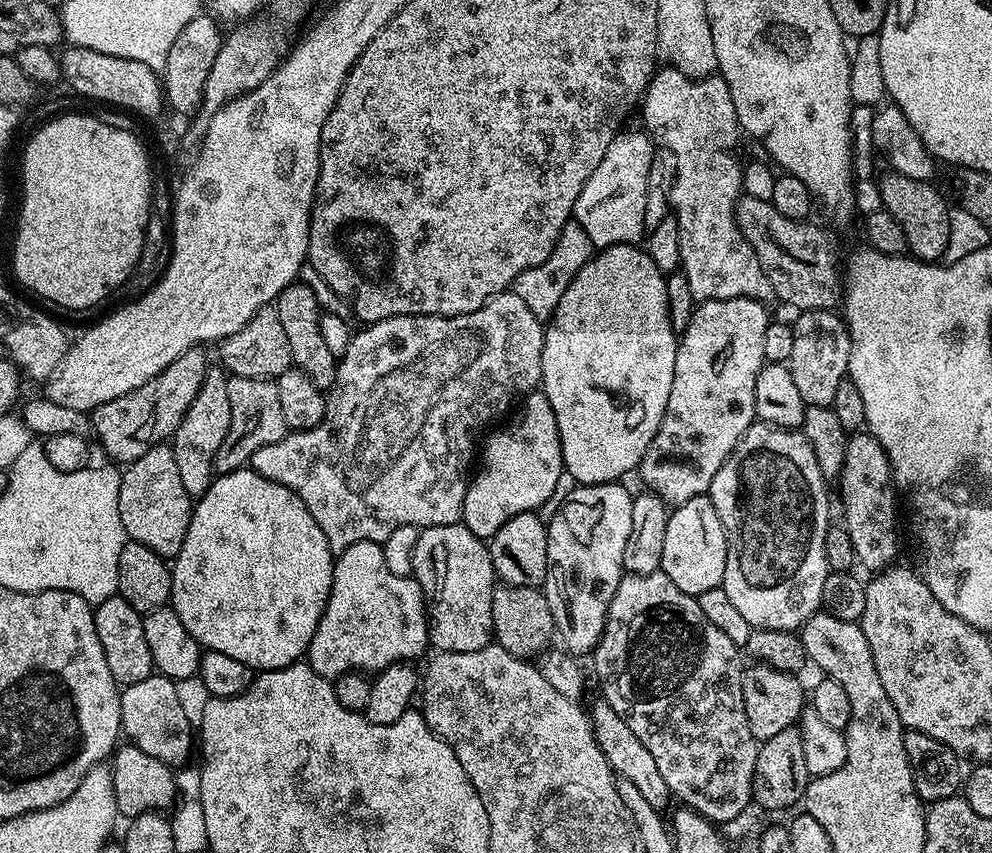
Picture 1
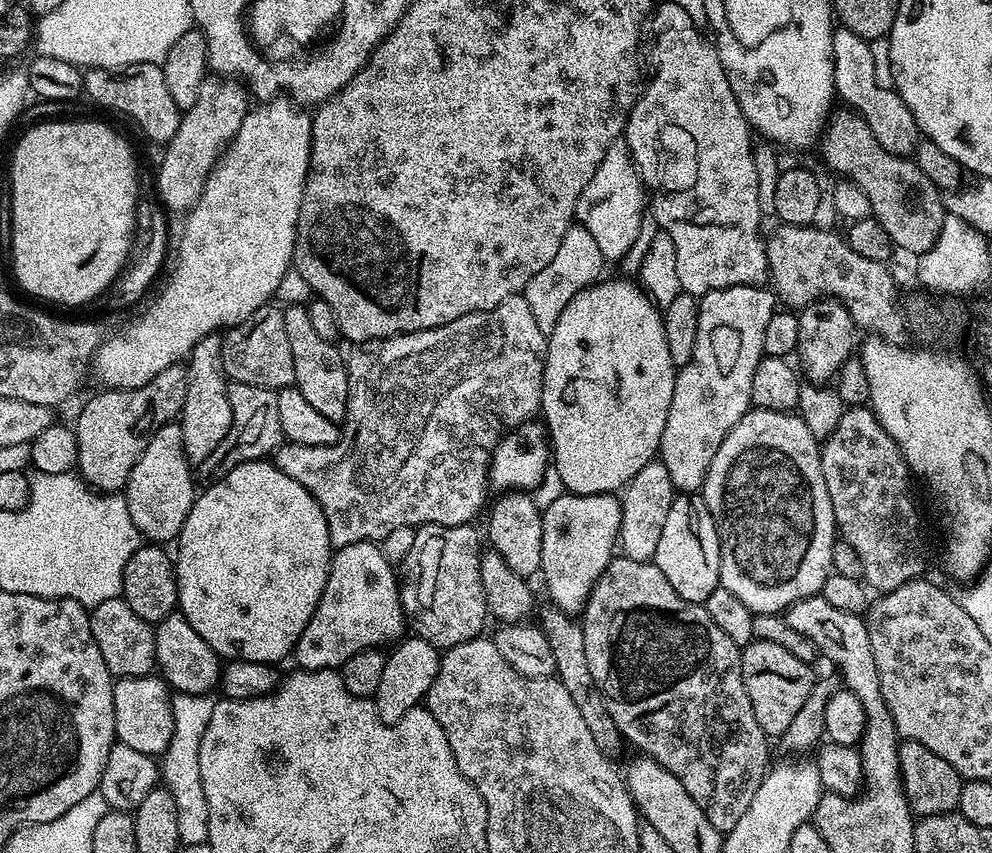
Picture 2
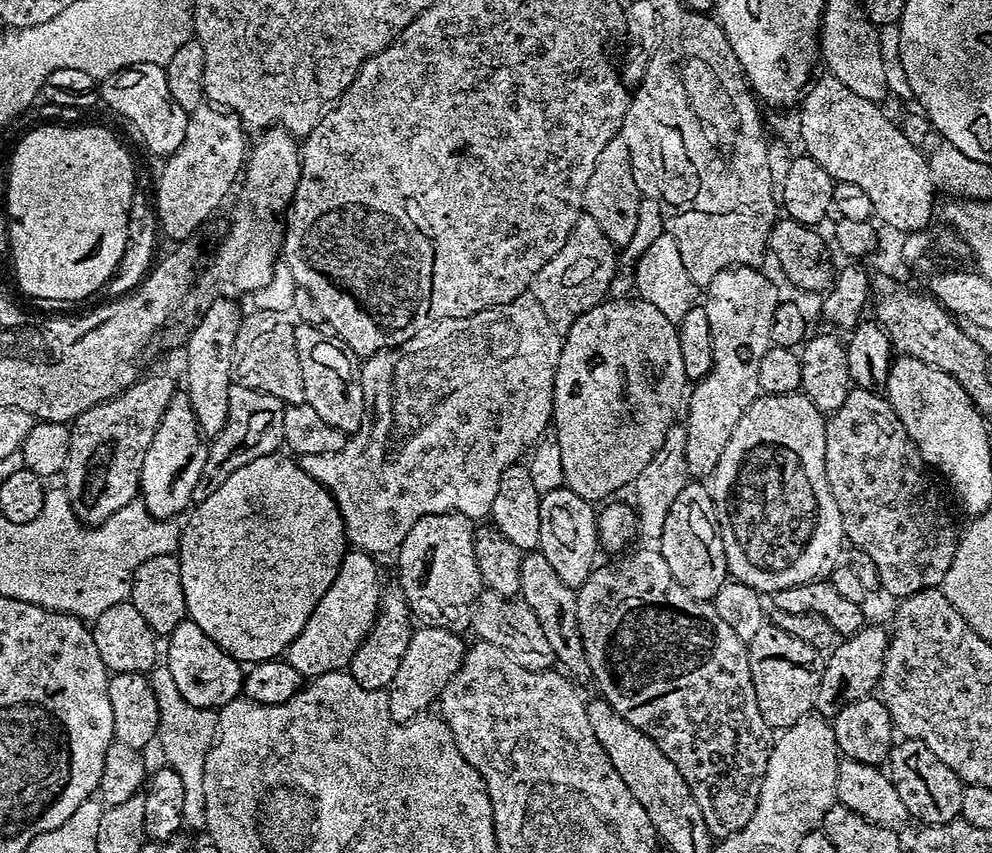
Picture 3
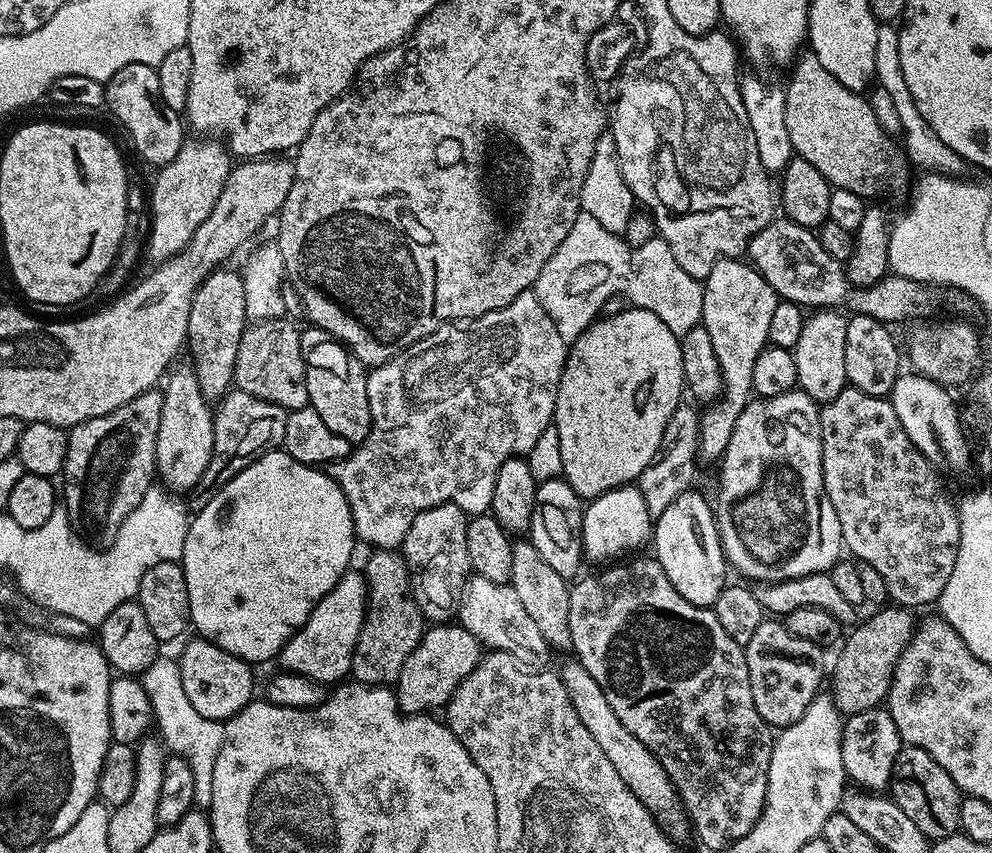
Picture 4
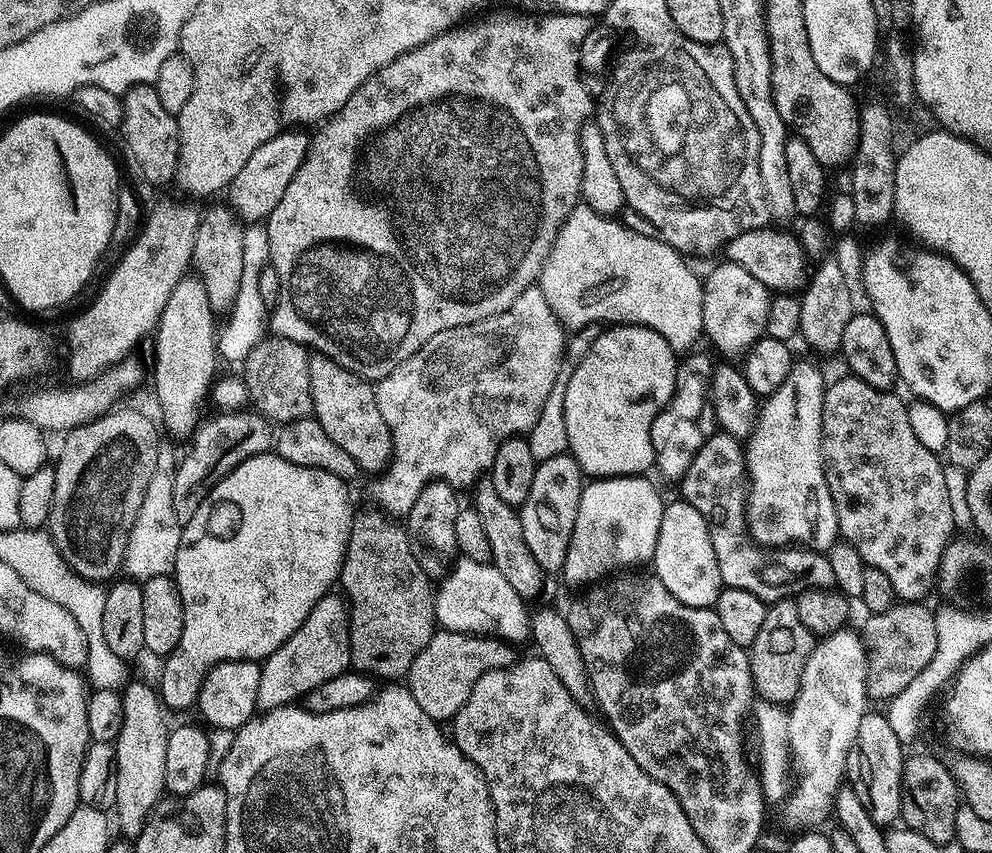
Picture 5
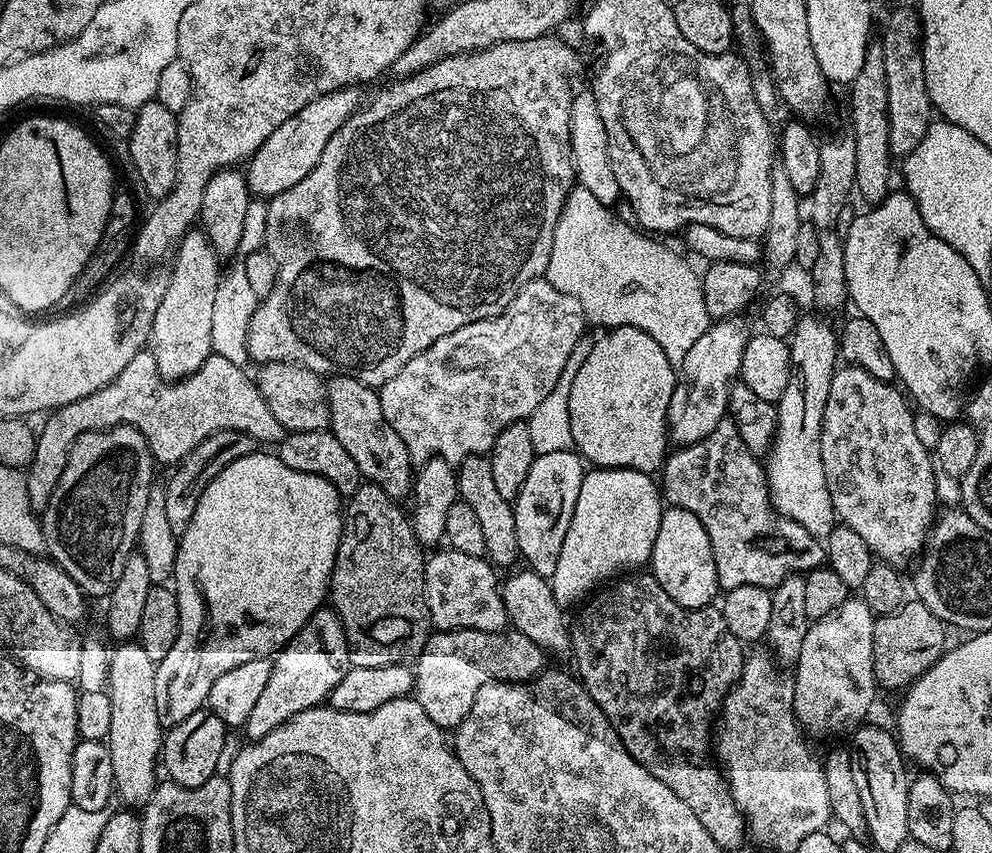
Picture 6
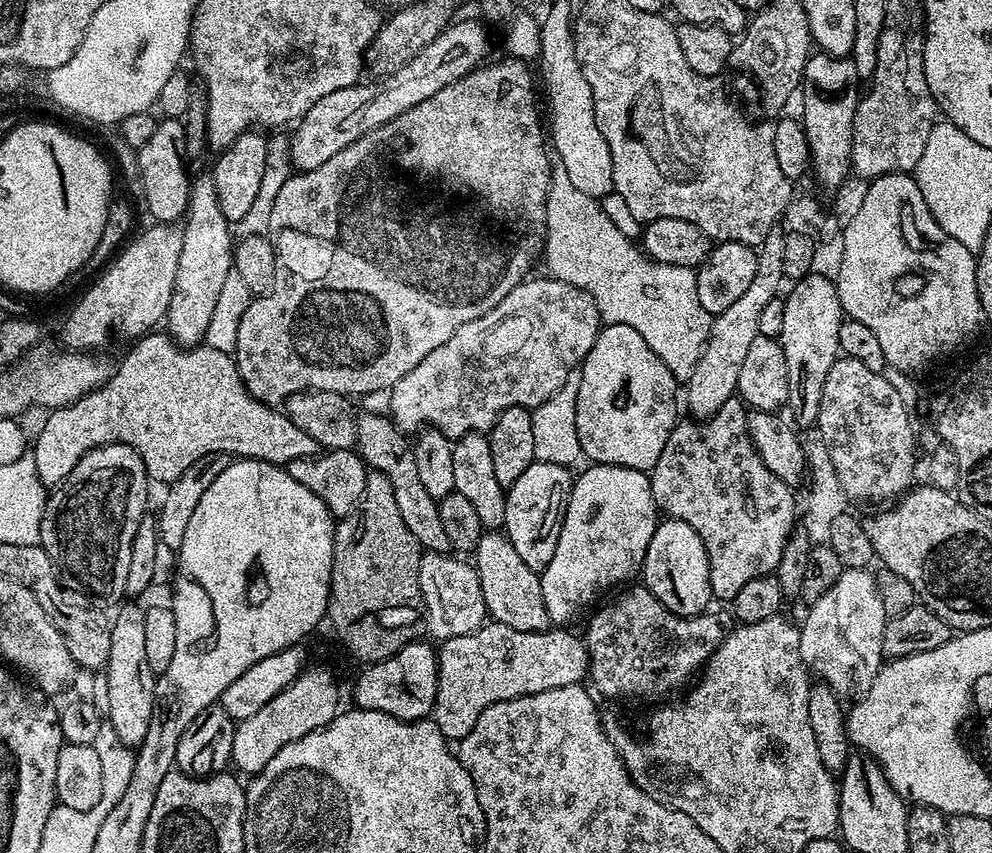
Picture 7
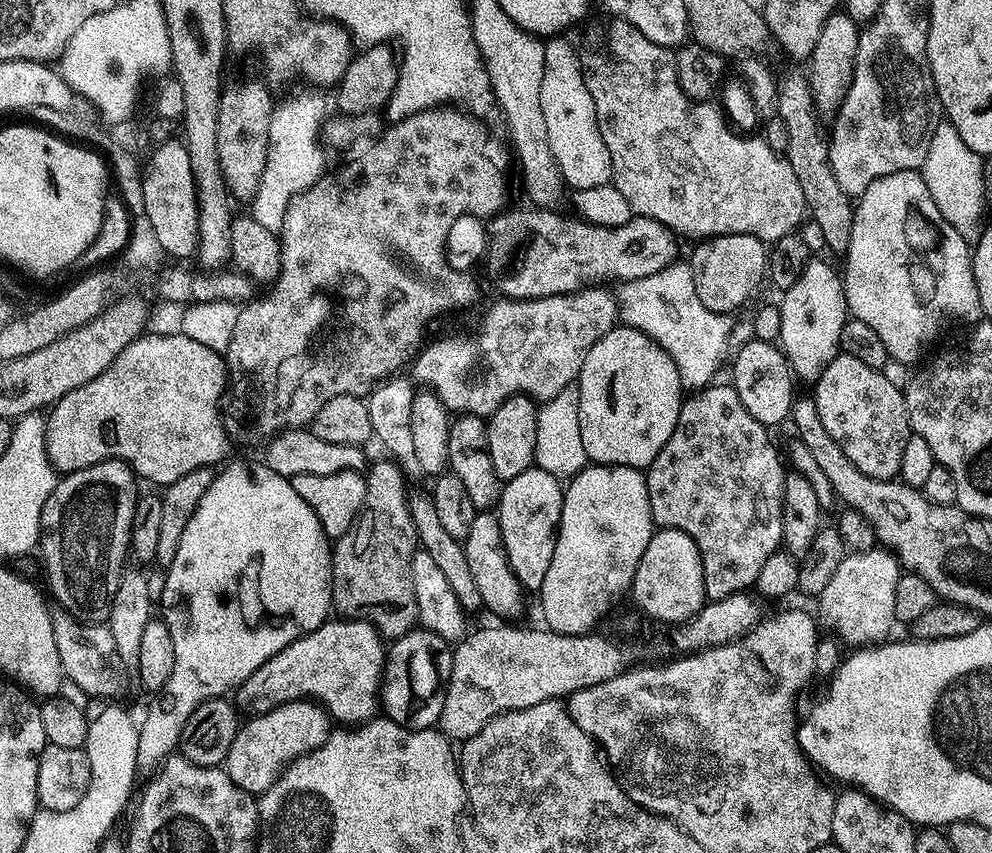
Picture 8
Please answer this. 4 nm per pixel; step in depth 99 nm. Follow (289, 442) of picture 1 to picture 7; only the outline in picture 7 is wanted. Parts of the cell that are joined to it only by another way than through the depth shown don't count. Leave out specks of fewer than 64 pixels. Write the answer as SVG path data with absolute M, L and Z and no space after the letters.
M555 278L548 280L525 279L494 310L466 322L456 331L450 342L442 342L438 350L430 350L406 378L390 389L392 412L390 419L401 432L416 434L425 426L436 428L449 438L459 438L478 432L491 432L501 412L511 408L534 409L550 398L566 382L566 374L584 363L590 346L598 338L602 327L600 311L580 288Z

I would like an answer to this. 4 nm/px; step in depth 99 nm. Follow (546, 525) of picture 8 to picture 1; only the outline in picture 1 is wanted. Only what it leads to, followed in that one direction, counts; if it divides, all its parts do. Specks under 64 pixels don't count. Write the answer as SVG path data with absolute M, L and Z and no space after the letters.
M623 483L586 484L573 487L553 514L548 525L548 569L542 585L546 602L550 602L550 614L556 623L555 635L571 655L584 658L595 649L600 641L604 623L608 617L608 603L612 600L620 577L624 572L622 553L626 550L626 538L630 538L631 491L623 488Z

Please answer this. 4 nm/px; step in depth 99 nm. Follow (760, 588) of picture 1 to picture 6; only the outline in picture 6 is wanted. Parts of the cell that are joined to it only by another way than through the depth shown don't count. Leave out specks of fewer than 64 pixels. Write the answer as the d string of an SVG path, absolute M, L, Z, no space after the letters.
M801 315L790 337L792 350L792 377L786 386L786 394L778 401L776 413L776 434L773 445L766 455L766 471L768 473L768 493L772 498L772 506L780 515L798 522L810 535L827 538L830 530L837 523L836 512L832 508L830 490L826 486L826 474L820 457L820 431L822 430L822 414L826 410L826 394L830 394L832 375L838 367L838 332L835 327L823 324L816 316Z

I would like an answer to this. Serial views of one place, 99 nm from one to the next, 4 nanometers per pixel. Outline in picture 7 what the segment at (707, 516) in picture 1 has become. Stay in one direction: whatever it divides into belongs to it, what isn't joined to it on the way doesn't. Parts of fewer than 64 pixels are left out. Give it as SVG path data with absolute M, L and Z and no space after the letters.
M664 518L657 523L654 538L650 538L650 546L646 550L642 569L643 576L643 587L652 592L654 598L658 598L658 602L662 602L662 606L666 606L666 610L679 616L699 616L707 609L704 607L708 603L713 603L714 597L710 586L710 566L708 565L706 546L702 542L702 538L698 538L698 534L694 534L694 530L685 520Z

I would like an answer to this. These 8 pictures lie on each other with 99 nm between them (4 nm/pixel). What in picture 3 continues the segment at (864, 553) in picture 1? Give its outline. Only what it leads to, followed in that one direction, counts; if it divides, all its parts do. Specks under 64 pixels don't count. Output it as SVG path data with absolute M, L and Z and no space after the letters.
M853 387L846 402L842 402L842 406L838 406L838 410L827 417L824 429L826 482L830 482L830 494L834 494L834 502L838 502L838 514L842 514L847 543L870 554L874 566L878 566L880 588L895 598L903 598L927 588L940 588L956 553L958 528L956 532L944 509L943 498L936 493L928 477L929 469L920 457L920 451L891 404L872 388Z

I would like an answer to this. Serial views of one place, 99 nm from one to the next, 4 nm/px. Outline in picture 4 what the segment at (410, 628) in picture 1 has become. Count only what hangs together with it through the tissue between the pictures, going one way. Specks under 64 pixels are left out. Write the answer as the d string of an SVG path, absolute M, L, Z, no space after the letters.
M349 570L338 578L334 590L310 610L310 618L286 642L279 663L289 672L297 672L325 686L343 681L352 671L352 655L368 608L368 584L359 571Z

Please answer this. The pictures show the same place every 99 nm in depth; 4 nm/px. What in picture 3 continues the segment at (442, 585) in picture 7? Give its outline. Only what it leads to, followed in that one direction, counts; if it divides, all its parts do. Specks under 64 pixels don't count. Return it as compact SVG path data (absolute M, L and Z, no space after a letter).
M485 591L473 607L470 628L471 631L477 632L475 635L479 639L498 646L514 663L526 670L531 672L547 672L553 667L554 661L552 651L550 650L550 642L546 642L546 634L542 634L542 626L538 626L538 618L534 618L530 606L526 606L523 599L495 596L492 592Z

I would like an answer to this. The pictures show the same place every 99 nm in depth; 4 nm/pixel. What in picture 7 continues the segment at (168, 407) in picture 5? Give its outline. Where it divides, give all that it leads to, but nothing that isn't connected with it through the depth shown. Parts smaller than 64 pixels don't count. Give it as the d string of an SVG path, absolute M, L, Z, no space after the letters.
M204 174L191 181L188 190L188 211L182 224L182 254L178 254L178 274L174 278L174 294L166 317L167 335L185 348L197 347L210 326L218 294L226 283L226 274L233 272L234 237L230 221L218 206L218 194L214 190L211 175Z

